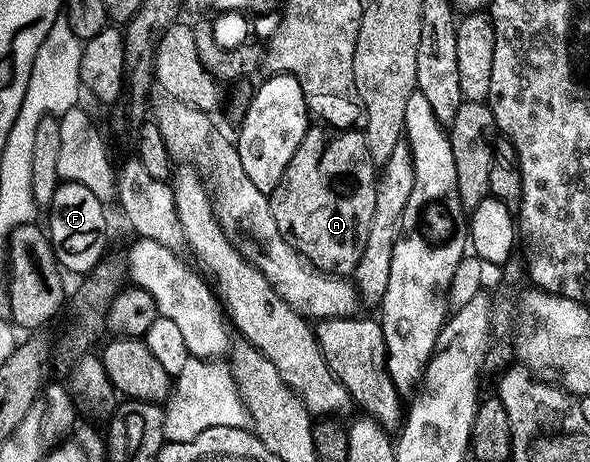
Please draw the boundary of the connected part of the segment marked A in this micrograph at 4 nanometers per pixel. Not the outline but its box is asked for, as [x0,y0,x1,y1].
[269,127,377,274]

